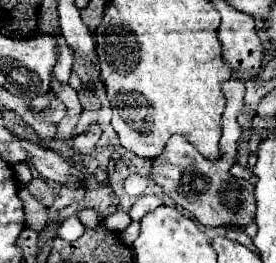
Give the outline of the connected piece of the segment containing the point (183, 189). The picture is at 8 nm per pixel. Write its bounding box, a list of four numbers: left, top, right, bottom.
[150,80,256,228]

